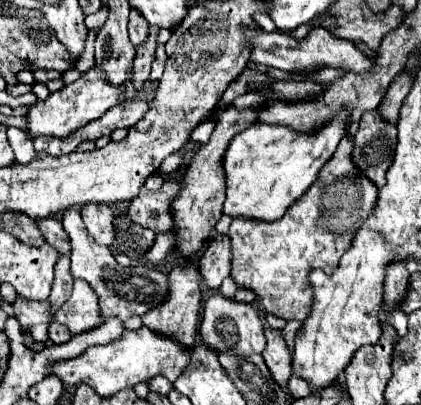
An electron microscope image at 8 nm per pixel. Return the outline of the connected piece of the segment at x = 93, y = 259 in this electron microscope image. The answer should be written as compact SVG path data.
M68 209L62 217L62 225L72 241L72 265L70 265L70 273L74 279L84 279L88 281L88 285L92 287L92 291L96 291L98 295L98 303L100 303L100 313L104 317L116 315L122 321L132 317L132 315L144 315L146 311L154 309L158 303L162 303L162 299L168 293L166 287L166 275L158 269L152 267L120 267L116 263L116 259L112 257L108 247L98 245L88 231L84 231L84 223L80 217L78 209Z

